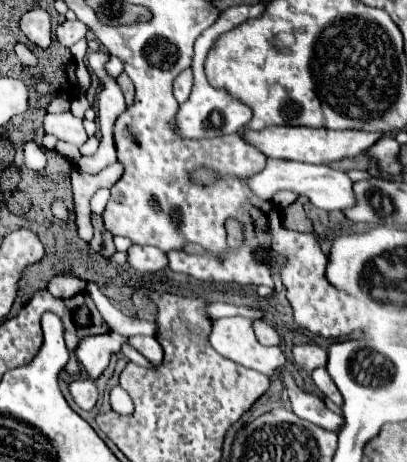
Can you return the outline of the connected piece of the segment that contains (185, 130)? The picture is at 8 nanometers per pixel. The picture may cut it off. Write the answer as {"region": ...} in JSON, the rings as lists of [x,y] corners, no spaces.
{"region":[[[214,23],[210,29],[206,29],[198,37],[198,41],[194,44],[193,61],[190,67],[192,69],[192,75],[194,75],[194,87],[192,87],[192,93],[190,93],[188,101],[178,107],[176,121],[174,121],[174,131],[178,131],[180,137],[186,137],[186,139],[210,139],[210,137],[218,137],[218,135],[238,133],[252,119],[252,111],[244,103],[236,101],[234,97],[230,97],[222,89],[214,89],[206,81],[204,59],[206,59],[210,49],[214,47],[214,41],[216,39],[218,39],[218,31],[216,31],[216,23]]]}

